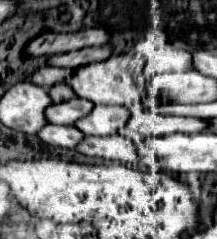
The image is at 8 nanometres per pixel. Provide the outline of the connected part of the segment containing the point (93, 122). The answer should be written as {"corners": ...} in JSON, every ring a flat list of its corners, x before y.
{"corners":[[94,105,90,115,78,119,74,127,78,127,86,135,114,135,122,125,126,125,130,111,126,107,114,105]]}

